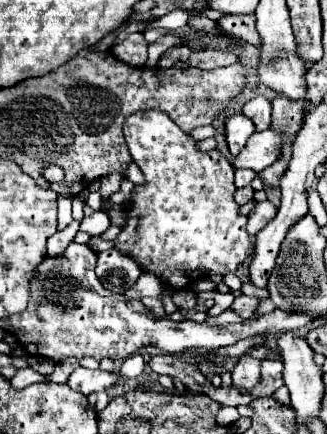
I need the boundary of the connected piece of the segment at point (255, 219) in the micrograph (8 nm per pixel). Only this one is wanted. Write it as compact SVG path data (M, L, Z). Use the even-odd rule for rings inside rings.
M269 200L259 202L253 208L253 212L249 214L249 222L247 222L249 224L249 234L255 236L259 230L263 230L275 218L275 214L277 214L277 206L273 202L269 202Z

